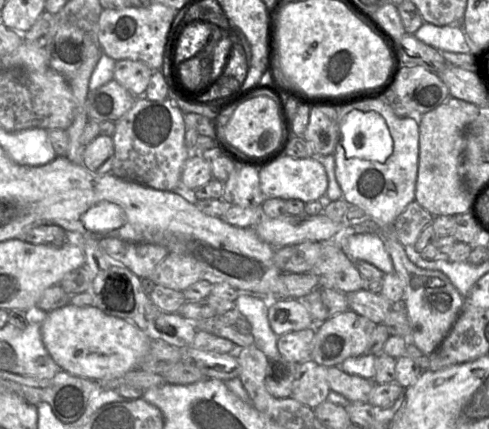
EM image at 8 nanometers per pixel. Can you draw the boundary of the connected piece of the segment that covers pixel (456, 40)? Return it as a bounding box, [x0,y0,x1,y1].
[413,23,470,54]

